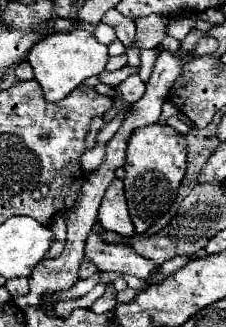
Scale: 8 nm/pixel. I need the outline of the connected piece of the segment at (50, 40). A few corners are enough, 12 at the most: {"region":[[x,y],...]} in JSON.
{"region":[[90,31],[50,33],[28,53],[48,101],[102,73]]}

